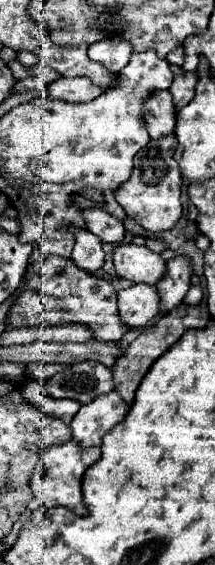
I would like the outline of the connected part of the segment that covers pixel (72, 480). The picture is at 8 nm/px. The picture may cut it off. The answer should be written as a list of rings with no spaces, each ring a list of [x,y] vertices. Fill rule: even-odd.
[[[75,440],[67,442],[67,444],[59,444],[59,446],[51,446],[41,454],[41,464],[37,466],[33,478],[31,478],[31,488],[35,492],[35,496],[41,500],[41,504],[45,508],[55,508],[55,506],[65,506],[69,510],[73,510],[79,516],[87,514],[87,508],[83,506],[82,479],[85,469],[94,464],[101,457],[99,447],[79,448],[75,444]],[[41,468],[43,470],[43,478],[41,478]]]

